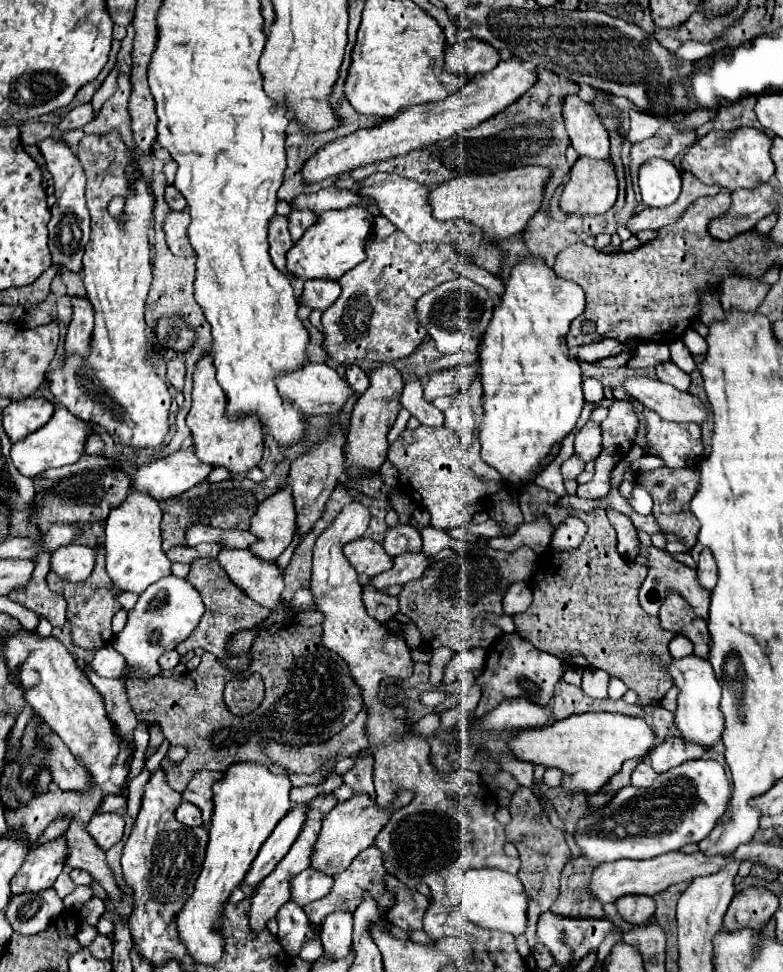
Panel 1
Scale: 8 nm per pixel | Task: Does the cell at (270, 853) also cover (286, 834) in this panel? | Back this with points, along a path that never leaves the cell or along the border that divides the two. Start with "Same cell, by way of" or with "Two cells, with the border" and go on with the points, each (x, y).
Same cell, by way of (272, 851)

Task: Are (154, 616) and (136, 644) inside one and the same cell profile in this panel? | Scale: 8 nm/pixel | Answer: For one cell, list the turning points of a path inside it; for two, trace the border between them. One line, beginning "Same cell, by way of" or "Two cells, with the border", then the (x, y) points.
Same cell, by way of (143, 627)

